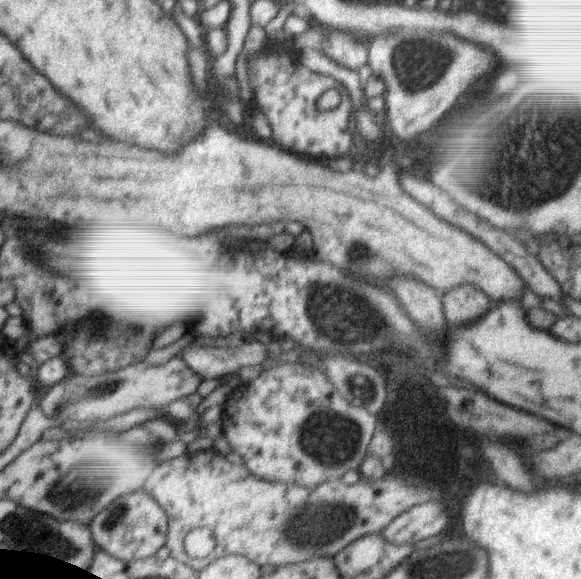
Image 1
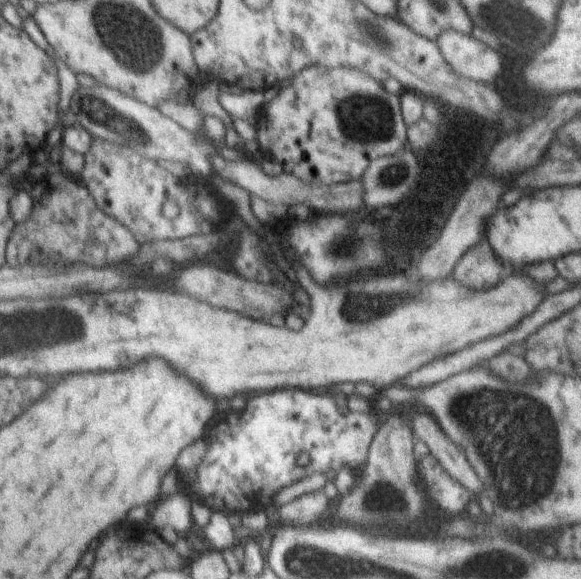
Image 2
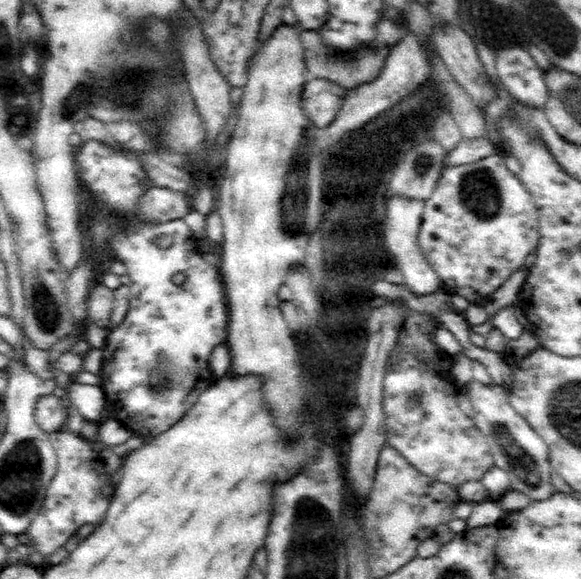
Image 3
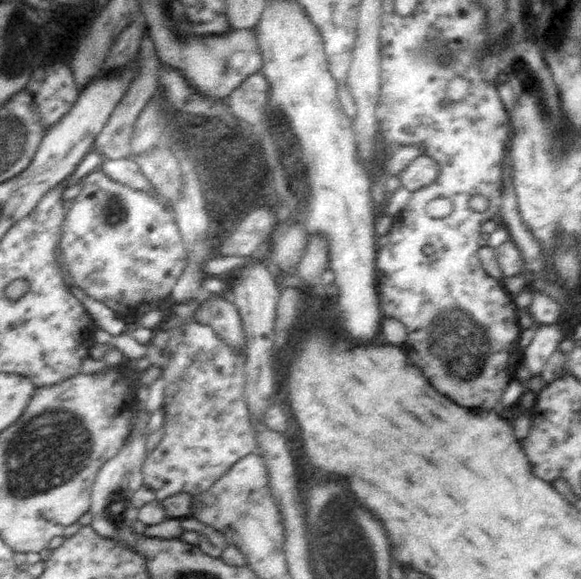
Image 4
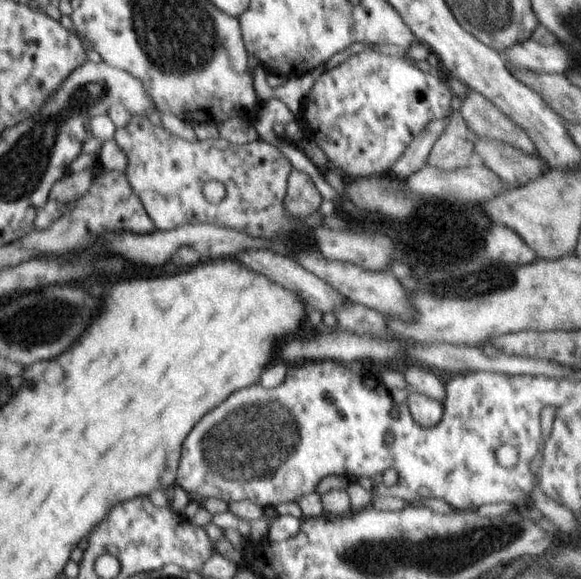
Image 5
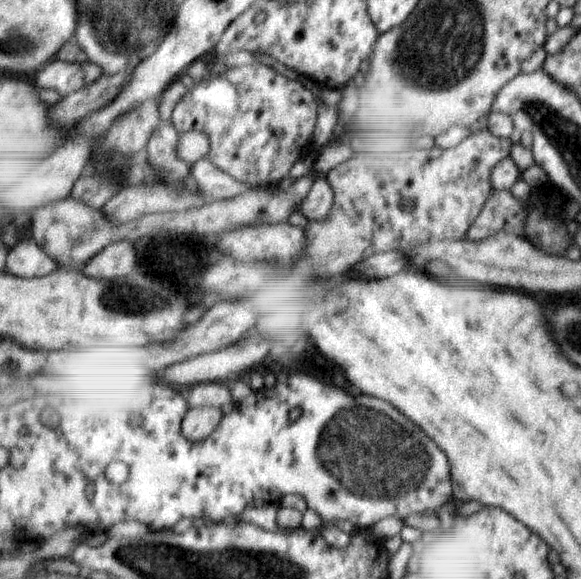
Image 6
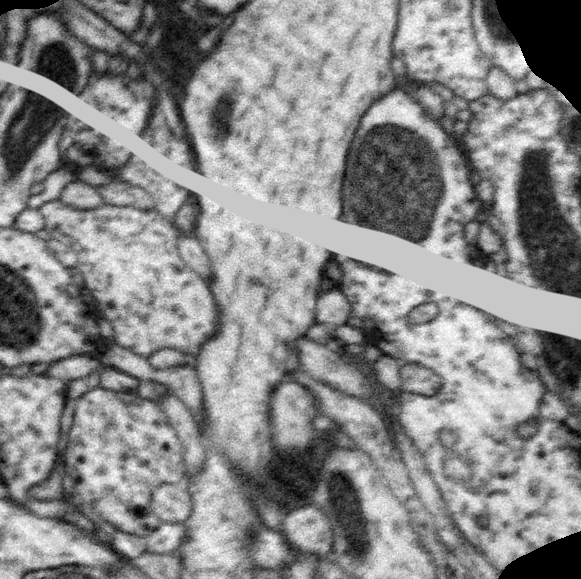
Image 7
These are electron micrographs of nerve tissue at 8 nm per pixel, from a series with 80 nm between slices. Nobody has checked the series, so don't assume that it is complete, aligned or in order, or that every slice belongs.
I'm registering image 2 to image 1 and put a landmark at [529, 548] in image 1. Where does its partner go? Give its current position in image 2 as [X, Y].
[577, 48]

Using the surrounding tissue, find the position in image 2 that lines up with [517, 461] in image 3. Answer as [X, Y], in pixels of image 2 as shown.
[99, 115]

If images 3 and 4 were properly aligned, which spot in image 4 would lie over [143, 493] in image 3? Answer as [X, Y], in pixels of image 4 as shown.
[496, 454]

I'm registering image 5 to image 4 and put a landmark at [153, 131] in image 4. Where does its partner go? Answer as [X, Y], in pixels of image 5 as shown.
[482, 151]

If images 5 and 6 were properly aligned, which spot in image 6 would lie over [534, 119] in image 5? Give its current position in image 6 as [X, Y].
[88, 136]

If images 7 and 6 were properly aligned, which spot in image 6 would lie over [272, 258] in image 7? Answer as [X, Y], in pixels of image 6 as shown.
[371, 331]

